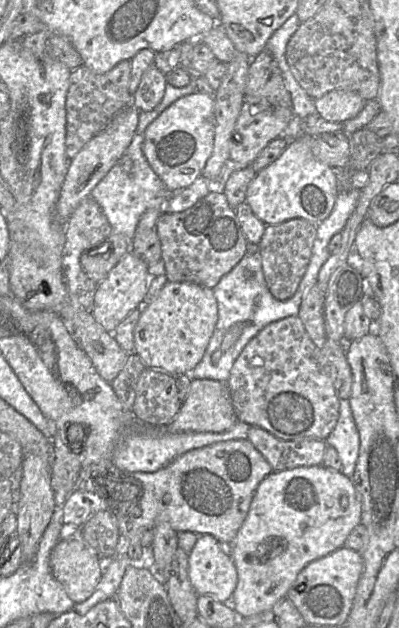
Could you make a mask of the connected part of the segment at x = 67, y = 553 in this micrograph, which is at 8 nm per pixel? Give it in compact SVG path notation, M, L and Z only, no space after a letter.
M79 538L61 539L51 551L49 565L75 604L94 593L105 569L105 562Z

